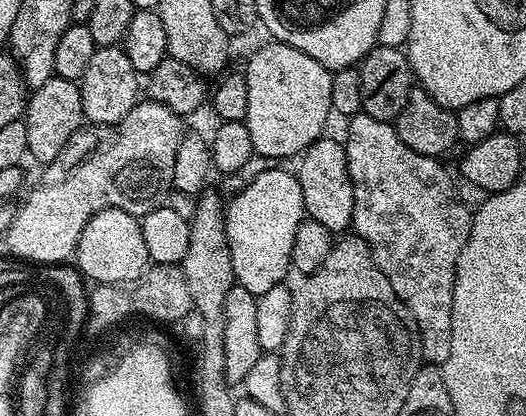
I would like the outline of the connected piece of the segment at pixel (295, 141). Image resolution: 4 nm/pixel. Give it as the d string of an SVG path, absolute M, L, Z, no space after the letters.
M270 40L267 43L267 46L260 47L247 60L244 67L248 84L248 112L245 124L252 136L254 153L279 160L290 157L293 159L308 149L317 138L323 137L325 130L322 129L325 128L326 121L332 118L332 74L302 50L292 48L283 42Z

